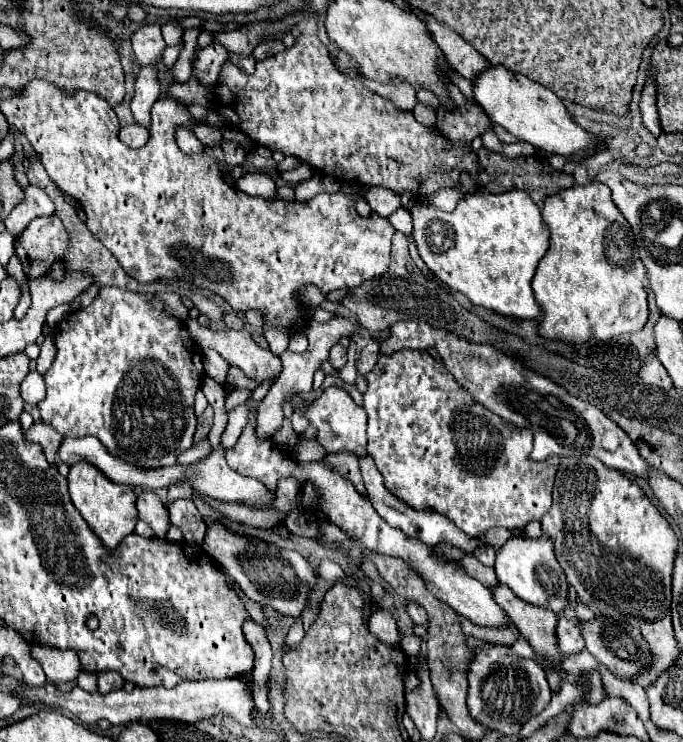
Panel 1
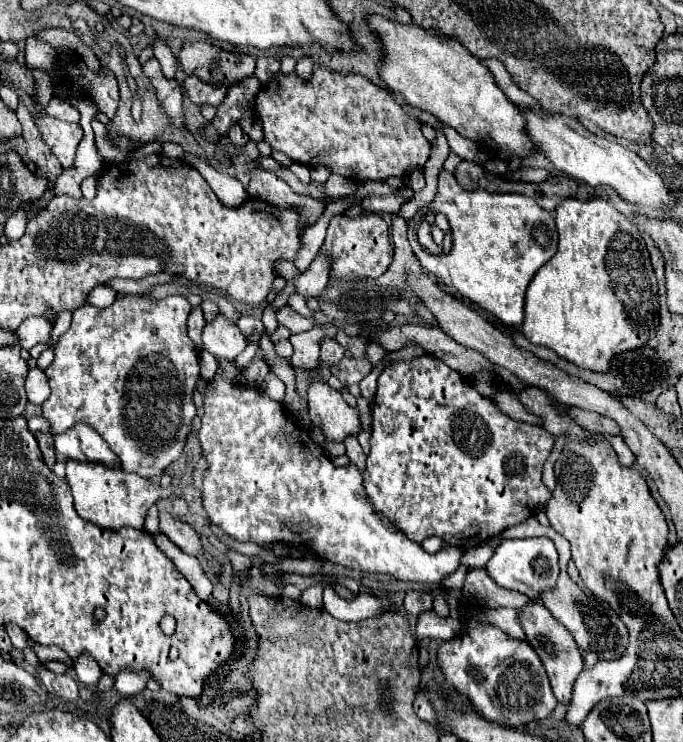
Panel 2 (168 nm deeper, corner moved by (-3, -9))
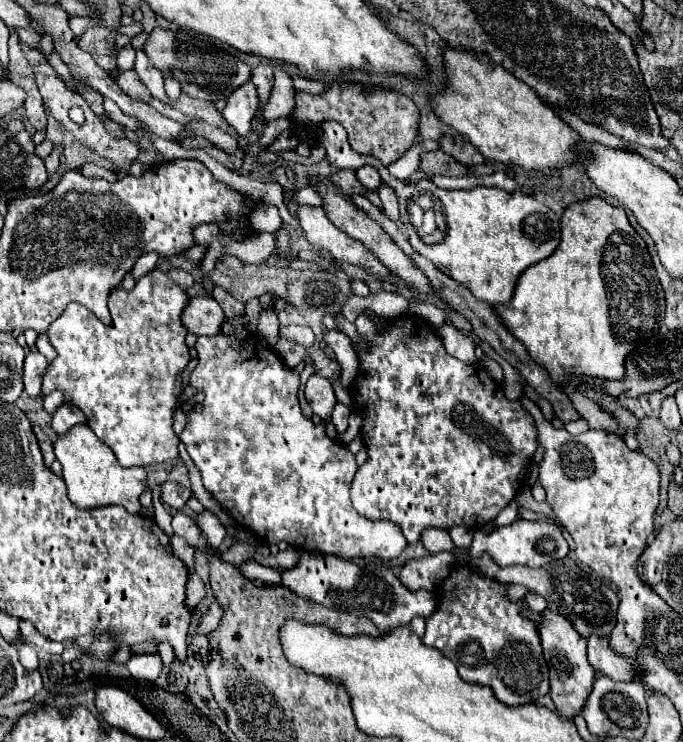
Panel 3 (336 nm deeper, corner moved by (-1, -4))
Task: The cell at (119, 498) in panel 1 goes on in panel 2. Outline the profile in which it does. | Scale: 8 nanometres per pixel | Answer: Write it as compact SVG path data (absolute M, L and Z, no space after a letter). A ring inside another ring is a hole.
M66 462L66 480L70 484L76 512L82 520L102 526L104 530L118 532L120 528L136 528L144 530L144 520L148 508L158 498L168 498L173 495L171 487L154 486L150 480L136 476L136 474L114 474L114 470L106 470L96 462Z

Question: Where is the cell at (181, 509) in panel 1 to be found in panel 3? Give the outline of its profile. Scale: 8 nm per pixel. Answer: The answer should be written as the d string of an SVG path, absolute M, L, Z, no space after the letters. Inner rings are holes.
M164 481L164 483L160 483L160 495L162 495L162 501L166 505L170 505L172 509L182 509L186 505L188 497L192 495L192 491L182 487L180 483Z

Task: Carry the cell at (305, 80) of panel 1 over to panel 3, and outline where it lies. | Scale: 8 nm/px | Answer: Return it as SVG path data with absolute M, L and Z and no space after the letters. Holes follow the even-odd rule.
M332 83L322 95L296 93L296 107L292 113L294 121L300 123L310 135L318 131L318 125L326 119L338 121L348 131L350 147L356 153L372 153L384 165L394 163L402 157L406 149L412 147L414 137L418 135L420 111L412 99L396 91L384 91L374 87L372 91L364 91L358 83Z

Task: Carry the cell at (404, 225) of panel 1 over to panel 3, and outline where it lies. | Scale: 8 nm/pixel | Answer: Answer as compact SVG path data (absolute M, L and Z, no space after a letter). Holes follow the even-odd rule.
M424 140L416 142L408 149L403 156L388 166L390 174L399 180L406 180L410 177L420 165L420 153L424 151L436 151L440 149L438 141Z

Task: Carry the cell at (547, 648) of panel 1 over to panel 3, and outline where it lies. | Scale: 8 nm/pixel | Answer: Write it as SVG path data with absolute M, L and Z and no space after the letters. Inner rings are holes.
M546 609L542 617L544 619L538 625L538 629L540 629L542 647L544 647L544 657L550 669L550 697L558 713L572 719L582 711L592 691L596 671L592 669L592 665L588 665L588 659L586 659L586 639L580 633L576 633L574 625L564 615L552 613L550 609Z

